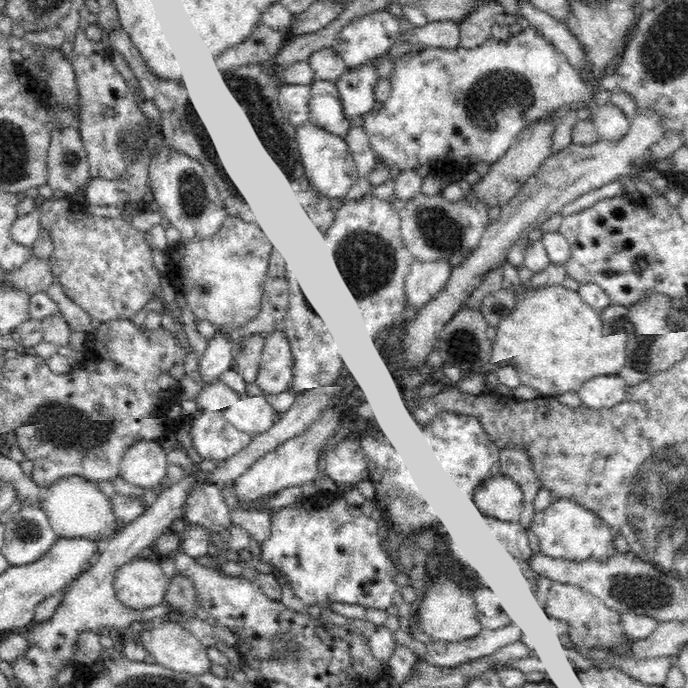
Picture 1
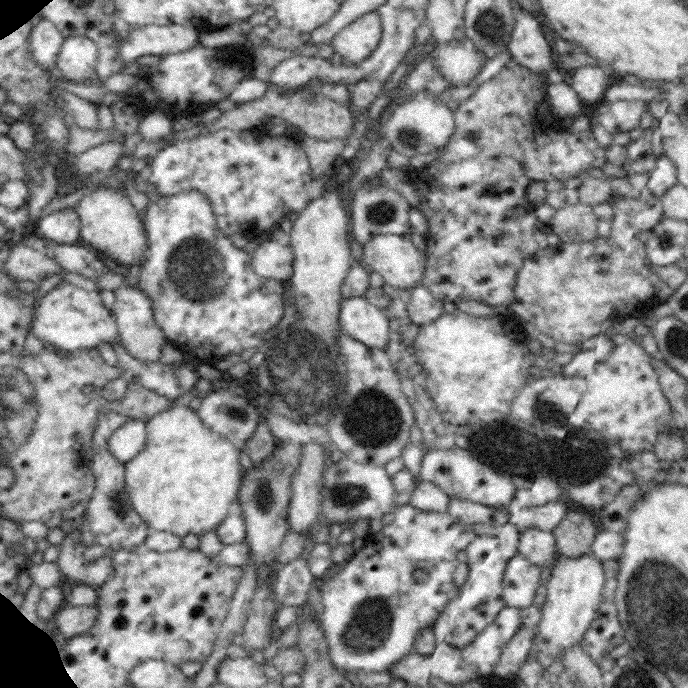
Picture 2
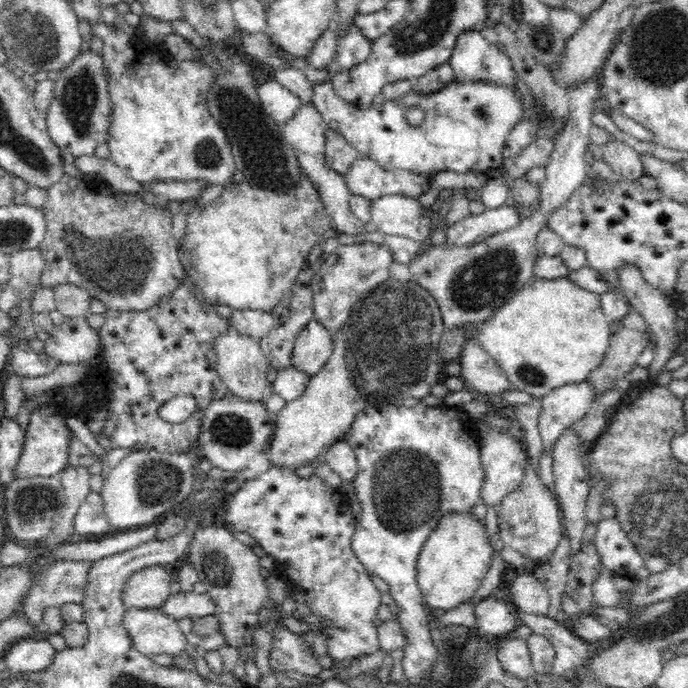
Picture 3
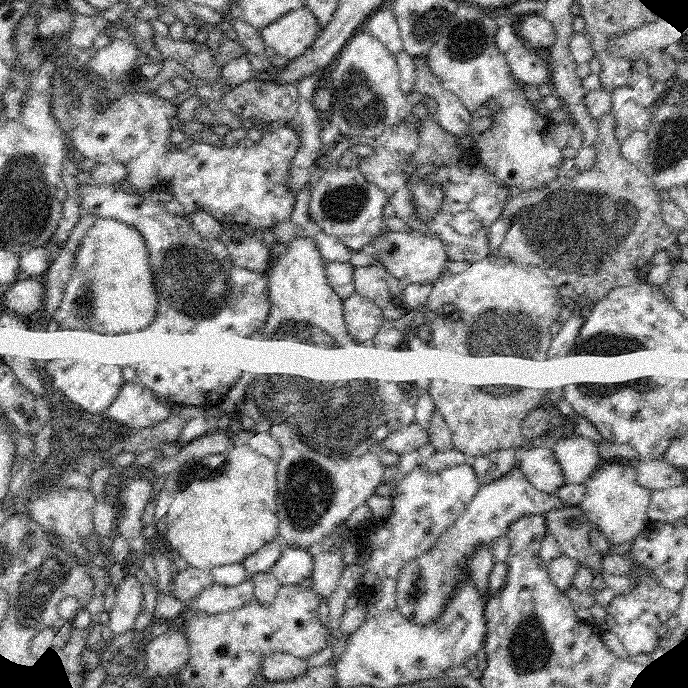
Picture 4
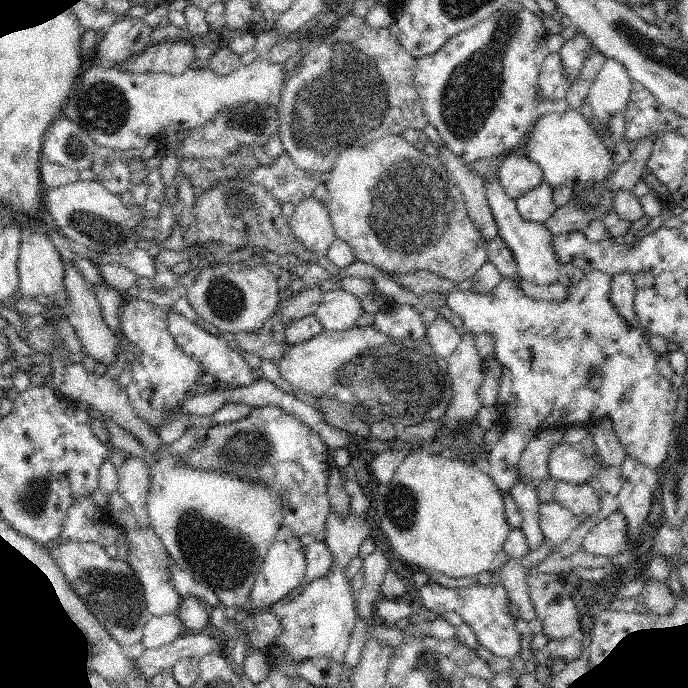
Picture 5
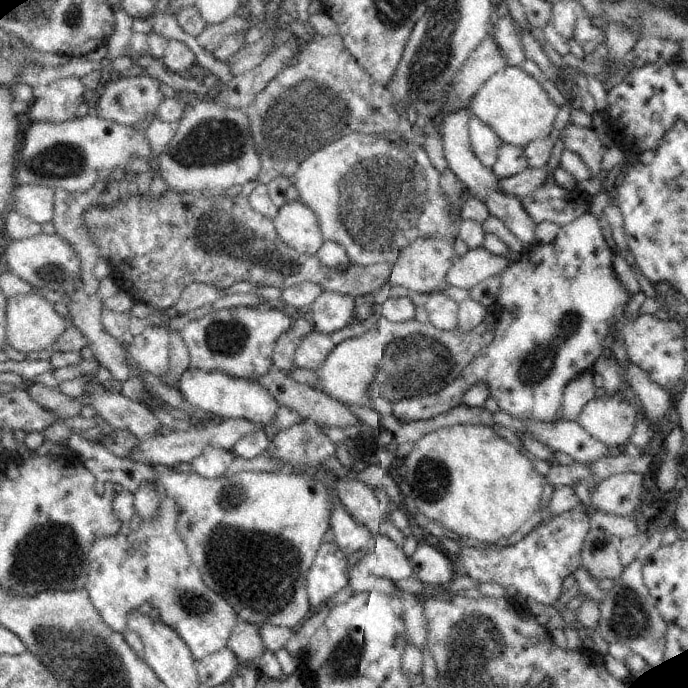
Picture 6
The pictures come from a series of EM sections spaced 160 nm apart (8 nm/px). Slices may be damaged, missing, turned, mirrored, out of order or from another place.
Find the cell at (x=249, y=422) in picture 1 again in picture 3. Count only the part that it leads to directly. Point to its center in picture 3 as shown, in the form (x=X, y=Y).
(x=241, y=364)

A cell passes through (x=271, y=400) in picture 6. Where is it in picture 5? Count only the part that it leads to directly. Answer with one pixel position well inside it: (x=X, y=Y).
(x=230, y=370)

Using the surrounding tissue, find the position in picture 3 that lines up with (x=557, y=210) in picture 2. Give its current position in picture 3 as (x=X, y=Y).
(x=86, y=327)

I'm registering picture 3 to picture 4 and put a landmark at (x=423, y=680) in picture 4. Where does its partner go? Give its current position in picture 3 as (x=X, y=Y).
(x=535, y=69)

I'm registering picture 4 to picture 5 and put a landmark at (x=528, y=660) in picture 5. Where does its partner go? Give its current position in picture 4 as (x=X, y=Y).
(x=124, y=636)

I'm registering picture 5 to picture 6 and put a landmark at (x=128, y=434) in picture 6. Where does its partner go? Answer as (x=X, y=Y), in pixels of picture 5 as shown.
(x=118, y=387)

